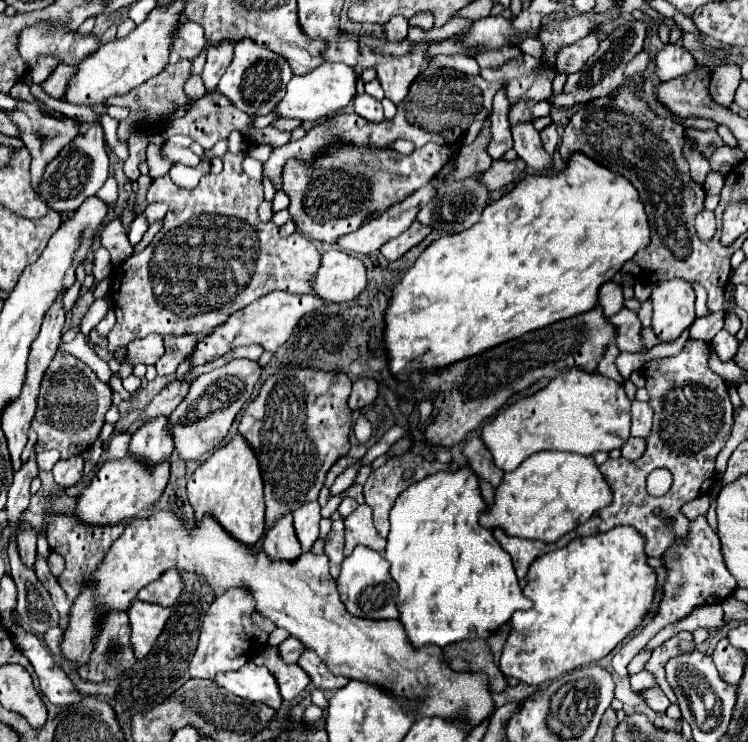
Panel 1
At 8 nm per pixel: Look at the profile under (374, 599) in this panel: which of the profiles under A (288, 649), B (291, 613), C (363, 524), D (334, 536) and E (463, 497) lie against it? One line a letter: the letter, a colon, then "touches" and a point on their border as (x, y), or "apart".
A: apart
B: touches (354, 615)
C: touches (366, 547)
D: touches (339, 567)
E: touches (395, 583)

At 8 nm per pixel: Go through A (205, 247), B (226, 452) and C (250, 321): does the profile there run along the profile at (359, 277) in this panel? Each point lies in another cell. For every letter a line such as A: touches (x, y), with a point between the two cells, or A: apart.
A: touches (315, 273)
B: apart
C: touches (320, 298)

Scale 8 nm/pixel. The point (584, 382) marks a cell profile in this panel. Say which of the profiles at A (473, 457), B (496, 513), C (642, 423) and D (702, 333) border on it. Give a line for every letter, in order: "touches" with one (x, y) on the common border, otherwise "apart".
A: touches (490, 455)
B: touches (549, 450)
C: touches (630, 419)
D: apart

